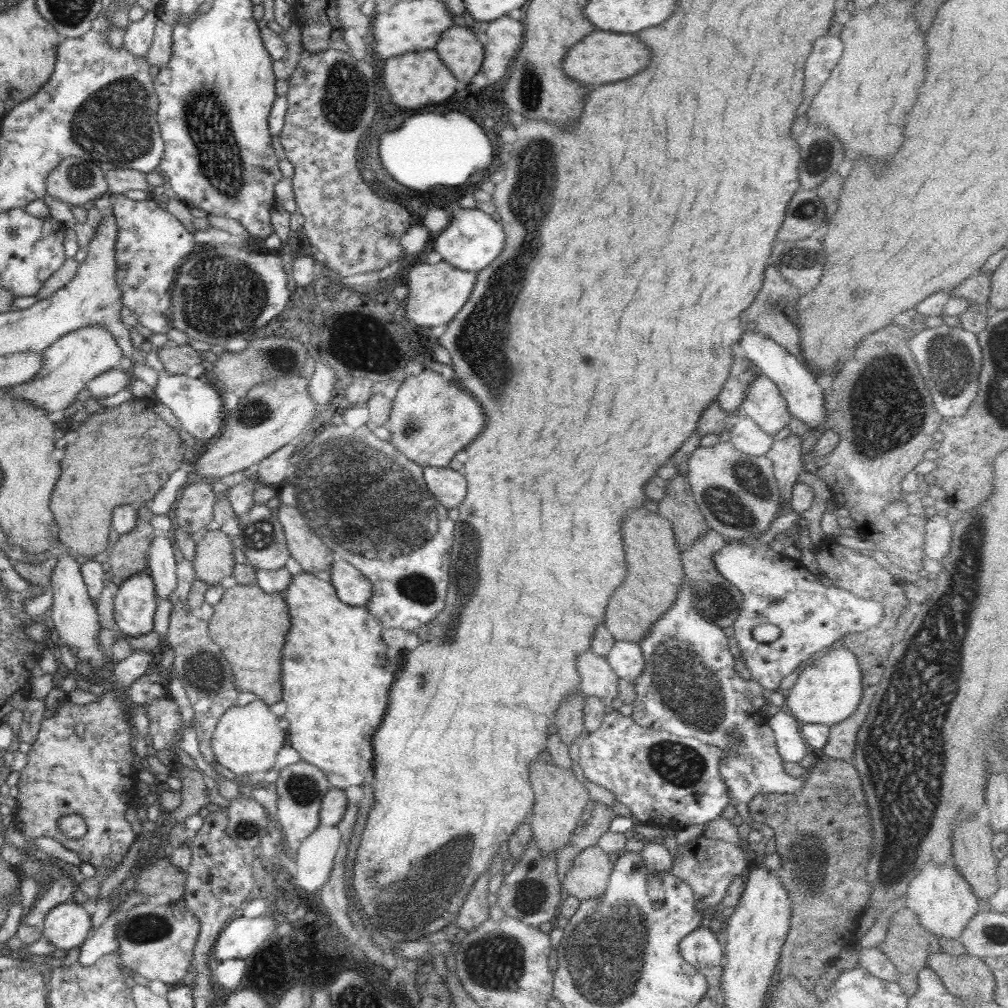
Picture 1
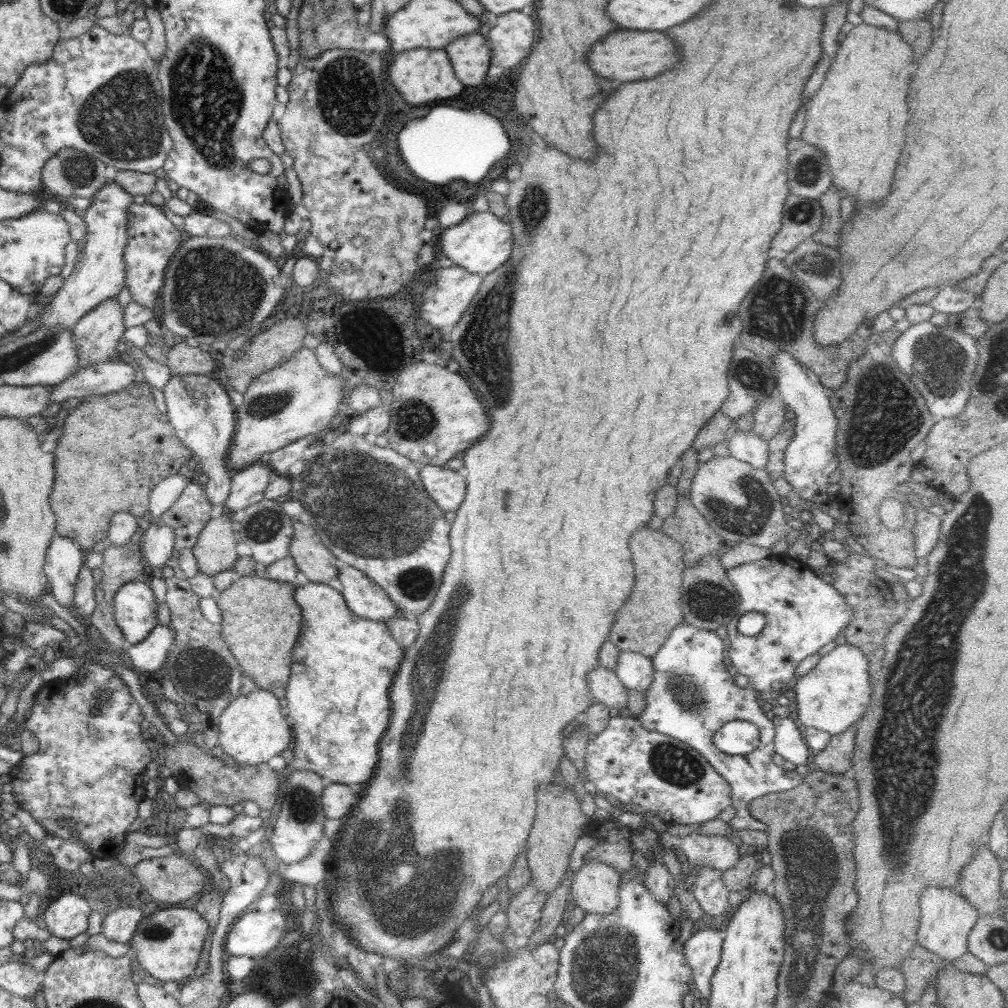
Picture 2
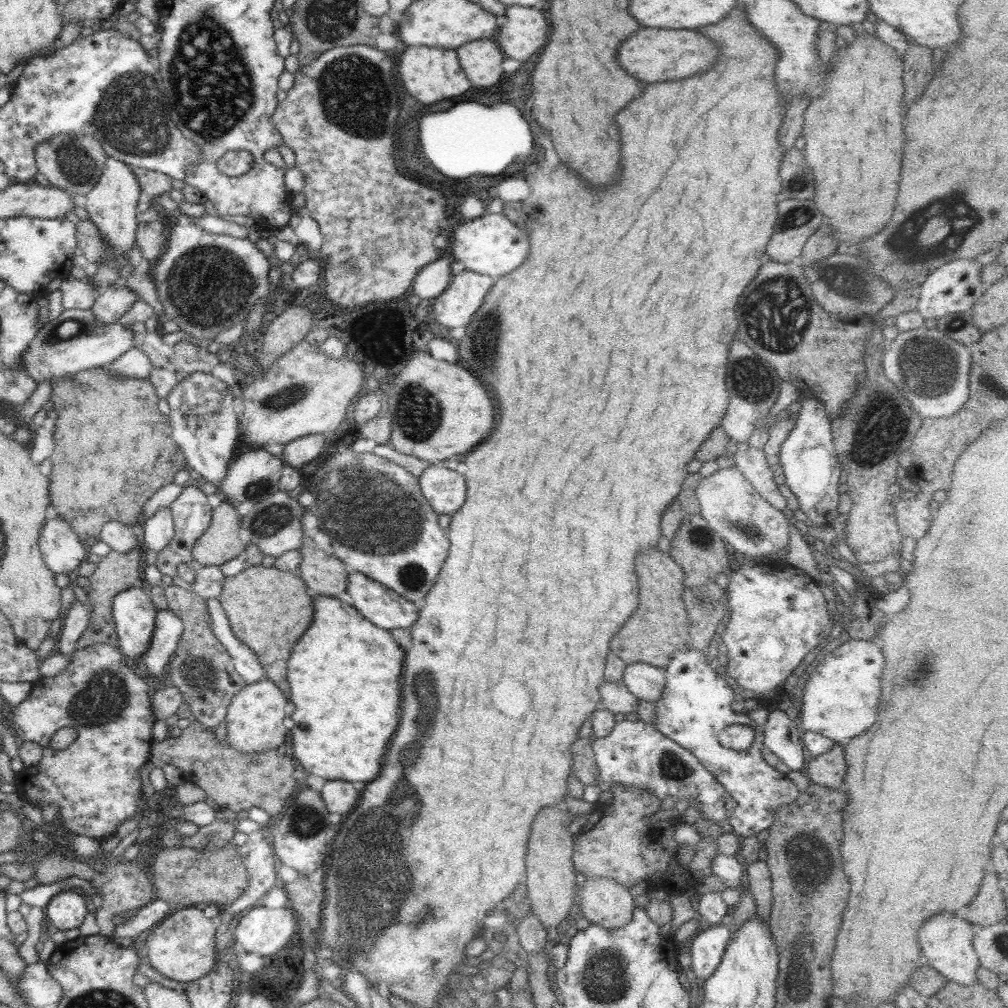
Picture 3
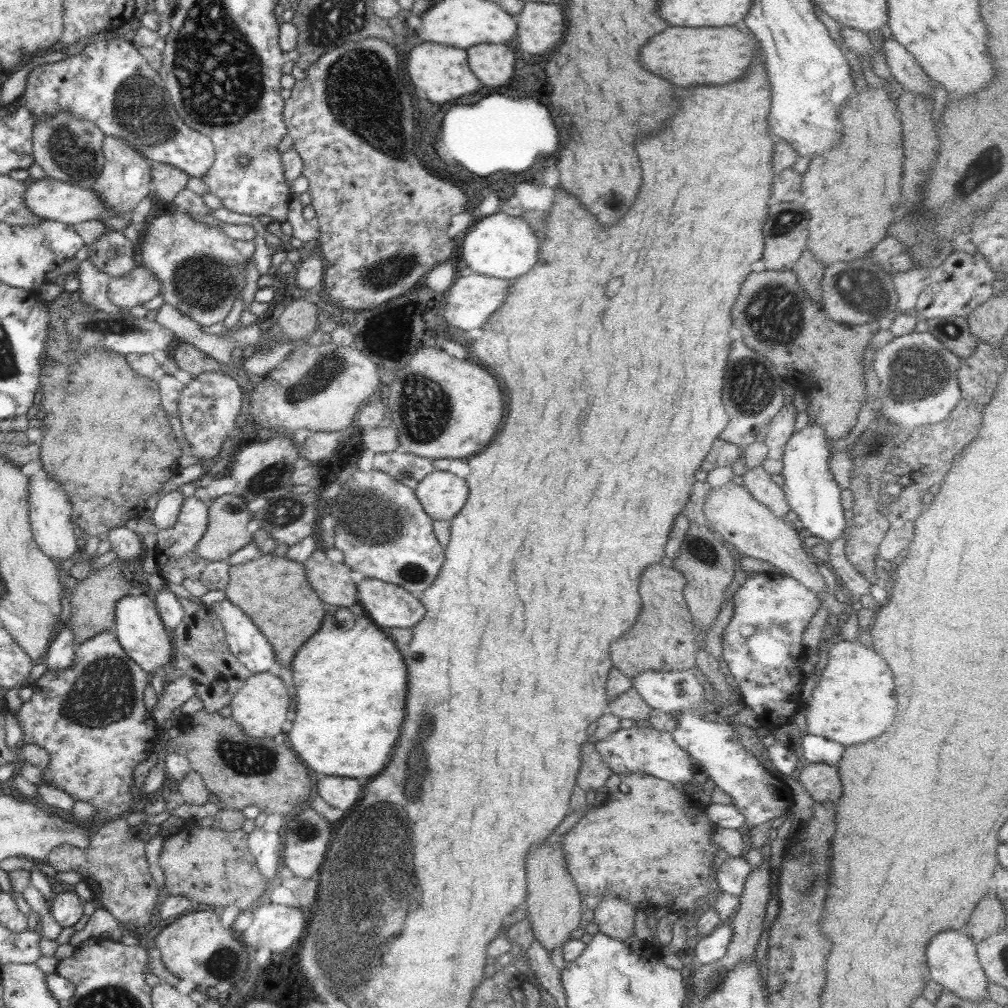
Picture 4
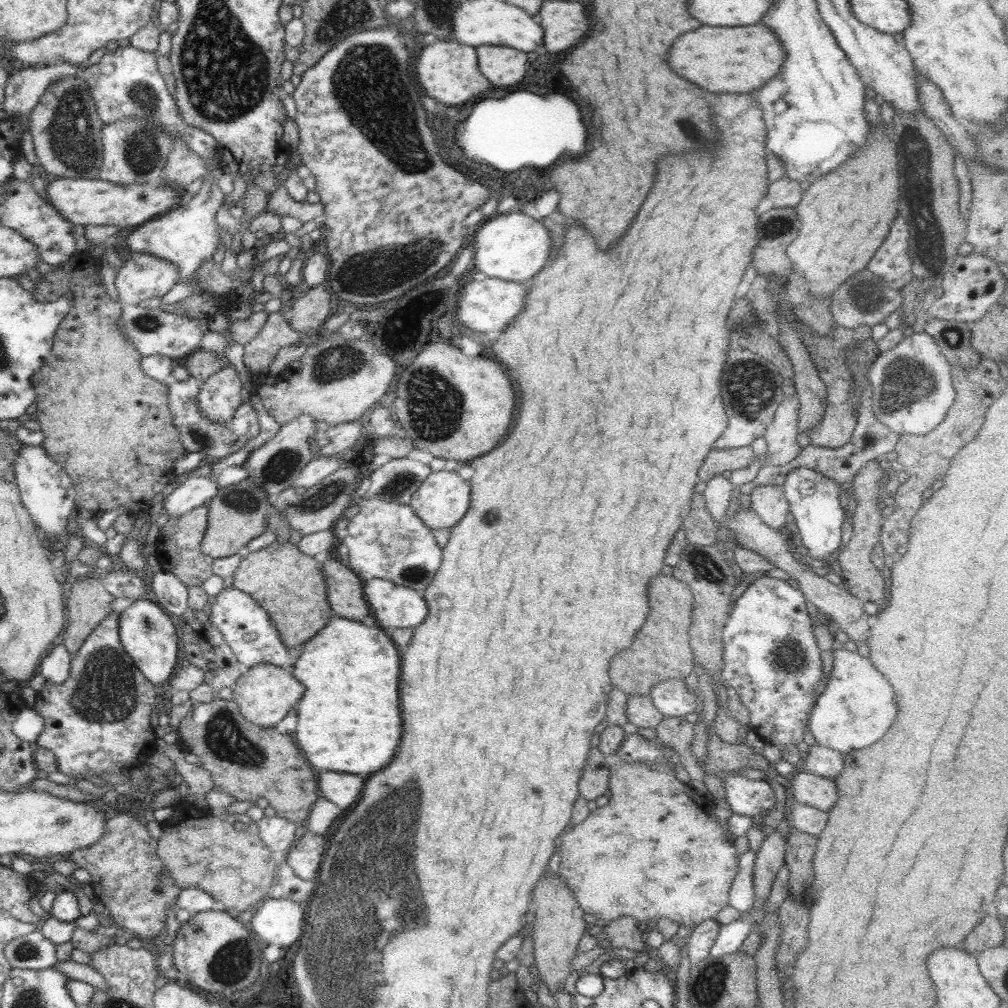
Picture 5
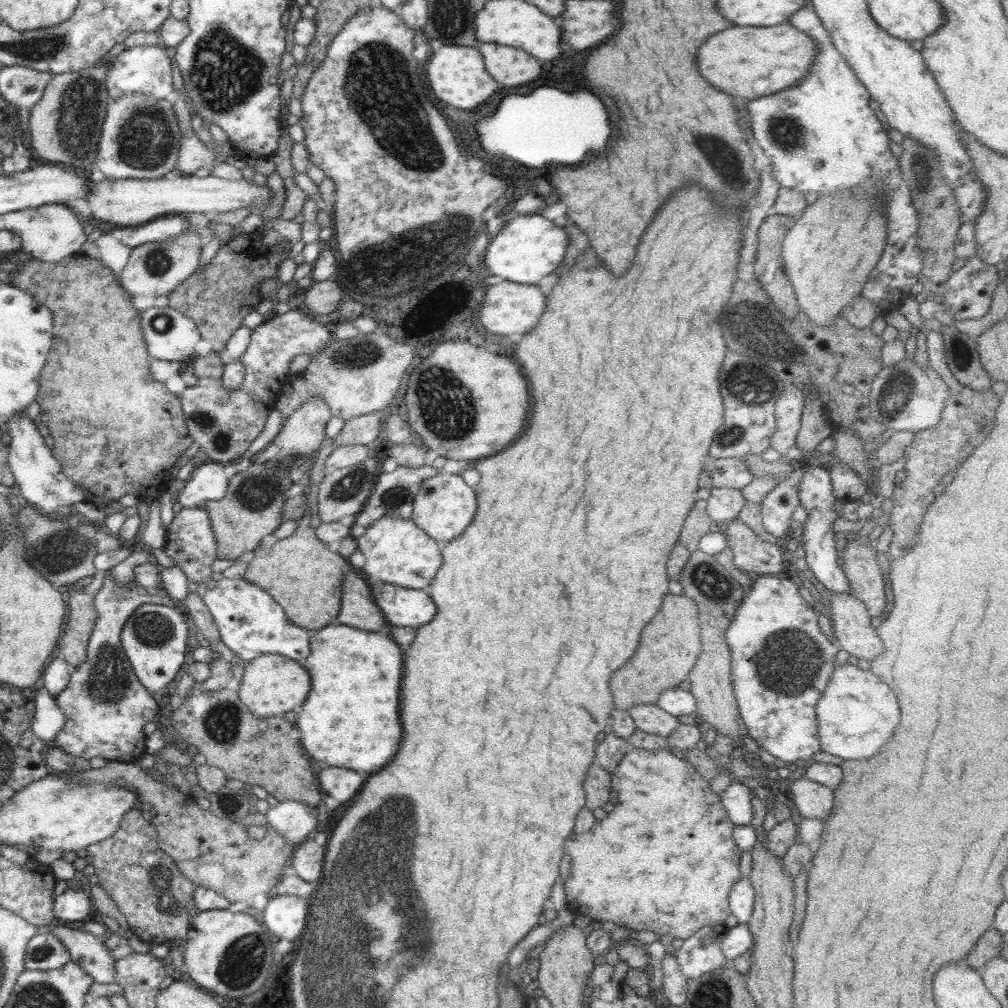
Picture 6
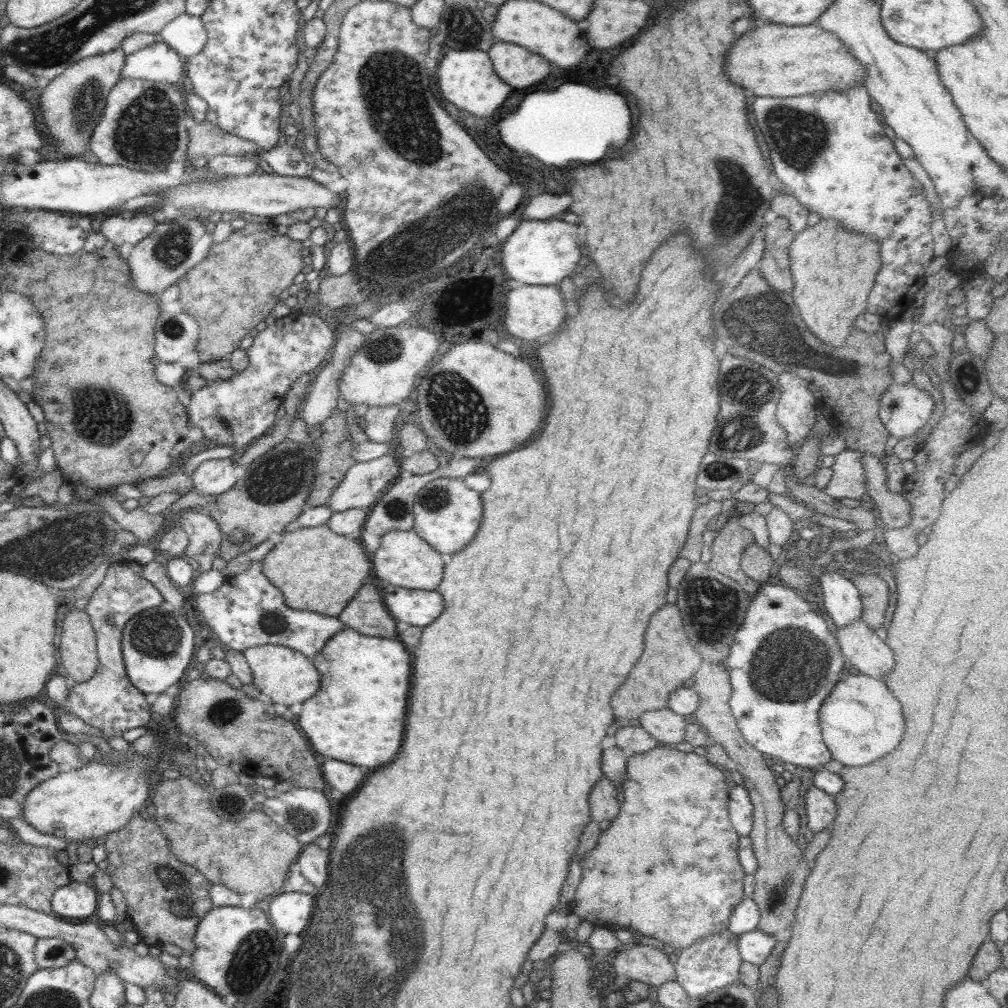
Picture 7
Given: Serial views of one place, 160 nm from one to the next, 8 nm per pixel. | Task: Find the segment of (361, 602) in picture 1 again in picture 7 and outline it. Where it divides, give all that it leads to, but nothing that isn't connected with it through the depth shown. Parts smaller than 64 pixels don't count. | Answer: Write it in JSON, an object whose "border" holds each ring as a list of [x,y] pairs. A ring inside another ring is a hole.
{"border":[[[376,576],[372,583],[378,586],[383,602],[396,622],[424,628],[435,622],[444,610],[444,599],[437,590],[405,589]]]}

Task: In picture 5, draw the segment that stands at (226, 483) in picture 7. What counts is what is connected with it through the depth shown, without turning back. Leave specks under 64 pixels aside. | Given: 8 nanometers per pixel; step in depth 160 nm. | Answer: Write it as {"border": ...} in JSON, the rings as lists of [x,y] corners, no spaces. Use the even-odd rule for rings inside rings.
{"border":[[[221,459],[218,463],[192,473],[176,490],[165,498],[163,512],[170,516],[182,516],[193,508],[202,506],[207,500],[214,498],[220,488],[220,474],[226,467],[234,464]]]}

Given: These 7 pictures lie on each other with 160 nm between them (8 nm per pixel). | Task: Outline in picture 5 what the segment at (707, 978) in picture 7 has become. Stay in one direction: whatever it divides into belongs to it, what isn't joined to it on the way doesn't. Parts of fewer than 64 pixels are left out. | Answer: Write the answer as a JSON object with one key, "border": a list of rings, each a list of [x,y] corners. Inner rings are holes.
{"border":[[[708,919],[691,929],[692,933],[685,942],[691,965],[700,964],[702,960],[710,959],[710,950],[717,939],[719,925],[716,919]]]}

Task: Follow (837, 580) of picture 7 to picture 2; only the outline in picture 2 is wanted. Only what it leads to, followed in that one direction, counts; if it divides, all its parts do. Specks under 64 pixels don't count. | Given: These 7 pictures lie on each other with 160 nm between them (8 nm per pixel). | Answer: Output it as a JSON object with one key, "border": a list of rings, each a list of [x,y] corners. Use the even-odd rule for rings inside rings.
{"border":[[[790,353],[776,354],[774,362],[769,364],[776,373],[776,386],[782,395],[782,404],[788,412],[795,414],[790,423],[795,435],[783,456],[785,480],[802,499],[817,503],[832,500],[829,478],[839,464],[835,441],[838,423],[826,394],[827,389],[812,370],[796,362]]]}

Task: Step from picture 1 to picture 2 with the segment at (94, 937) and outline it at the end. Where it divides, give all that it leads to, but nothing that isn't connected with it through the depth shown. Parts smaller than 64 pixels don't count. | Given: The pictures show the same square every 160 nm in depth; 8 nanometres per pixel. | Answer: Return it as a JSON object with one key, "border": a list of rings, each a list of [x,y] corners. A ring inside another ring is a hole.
{"border":[[[136,903],[127,908],[113,905],[103,917],[102,934],[108,940],[128,943],[142,917],[142,907]]]}

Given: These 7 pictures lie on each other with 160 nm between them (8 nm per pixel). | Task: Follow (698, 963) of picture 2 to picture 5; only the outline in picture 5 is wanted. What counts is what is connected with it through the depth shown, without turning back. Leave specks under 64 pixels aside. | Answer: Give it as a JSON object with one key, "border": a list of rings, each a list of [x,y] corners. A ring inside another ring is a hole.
{"border":[[[740,918],[730,924],[719,925],[719,933],[712,950],[710,950],[710,958],[717,959],[740,951],[749,932],[753,930],[753,925],[747,918]]]}

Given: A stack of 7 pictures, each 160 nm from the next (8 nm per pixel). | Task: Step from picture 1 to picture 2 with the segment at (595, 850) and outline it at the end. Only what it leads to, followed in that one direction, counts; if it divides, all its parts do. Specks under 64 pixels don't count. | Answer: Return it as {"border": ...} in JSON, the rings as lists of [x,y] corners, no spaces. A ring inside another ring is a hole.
{"border":[[[596,859],[586,861],[571,880],[572,905],[579,906],[585,913],[614,914],[624,877],[616,871]]]}

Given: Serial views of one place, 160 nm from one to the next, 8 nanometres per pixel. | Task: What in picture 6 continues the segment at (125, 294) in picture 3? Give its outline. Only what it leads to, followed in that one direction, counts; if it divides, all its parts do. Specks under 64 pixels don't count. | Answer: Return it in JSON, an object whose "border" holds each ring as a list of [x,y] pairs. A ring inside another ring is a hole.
{"border":[[[191,229],[191,230],[187,230],[187,232],[183,232],[182,234],[179,234],[176,238],[173,238],[170,241],[167,240],[166,242],[146,242],[140,246],[137,246],[136,248],[131,249],[131,255],[130,255],[130,258],[128,259],[128,262],[126,263],[126,266],[118,274],[118,282],[121,284],[121,286],[125,290],[127,290],[131,294],[130,296],[128,296],[128,300],[130,301],[130,304],[132,305],[132,307],[134,307],[140,313],[141,328],[142,328],[142,312],[144,312],[144,310],[148,310],[148,308],[169,308],[168,305],[165,307],[156,307],[154,305],[155,299],[163,295],[168,297],[168,294],[172,293],[173,290],[179,284],[182,284],[187,278],[190,278],[192,274],[197,272],[197,269],[199,268],[201,250],[202,250],[204,241],[205,241],[204,232],[196,231],[196,229]]]}

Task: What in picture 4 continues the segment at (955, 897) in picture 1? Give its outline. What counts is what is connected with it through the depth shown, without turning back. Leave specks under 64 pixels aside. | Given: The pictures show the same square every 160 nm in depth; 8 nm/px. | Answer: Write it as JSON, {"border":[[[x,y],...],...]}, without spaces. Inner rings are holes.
{"border":[[[944,930],[930,940],[926,948],[926,956],[928,956],[930,976],[940,986],[953,992],[957,997],[973,1003],[989,998],[987,988],[990,980],[979,964],[974,941],[968,935],[956,930]]]}

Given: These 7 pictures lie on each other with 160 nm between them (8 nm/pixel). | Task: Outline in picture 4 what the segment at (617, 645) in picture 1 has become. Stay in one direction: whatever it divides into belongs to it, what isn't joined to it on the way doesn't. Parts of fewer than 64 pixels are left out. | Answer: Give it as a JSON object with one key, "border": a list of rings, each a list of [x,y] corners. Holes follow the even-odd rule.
{"border":[[[645,670],[639,672],[631,680],[632,687],[653,709],[658,709],[673,715],[680,711],[696,709],[701,713],[713,715],[717,711],[715,703],[709,703],[704,698],[704,687],[702,681],[694,675],[693,670],[685,671],[657,671]]]}

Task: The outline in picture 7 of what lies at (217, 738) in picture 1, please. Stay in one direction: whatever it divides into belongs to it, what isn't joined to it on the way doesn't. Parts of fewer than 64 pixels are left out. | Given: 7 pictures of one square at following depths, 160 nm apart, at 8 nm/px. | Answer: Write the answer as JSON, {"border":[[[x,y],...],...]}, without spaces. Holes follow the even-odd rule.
{"border":[[[264,645],[248,647],[243,655],[249,664],[253,685],[266,694],[272,702],[292,706],[295,702],[307,701],[320,688],[320,673],[310,657],[304,656],[298,650],[292,650],[282,645]]]}

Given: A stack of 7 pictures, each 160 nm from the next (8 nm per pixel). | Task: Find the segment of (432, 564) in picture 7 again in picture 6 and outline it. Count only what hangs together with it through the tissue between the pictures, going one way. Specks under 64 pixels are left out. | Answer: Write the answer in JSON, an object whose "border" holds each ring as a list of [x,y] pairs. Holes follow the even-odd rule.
{"border":[[[381,516],[369,524],[364,534],[356,537],[355,540],[357,548],[367,558],[359,574],[364,577],[377,577],[382,582],[393,585],[428,592],[430,583],[443,563],[441,544],[416,526],[411,518]]]}

